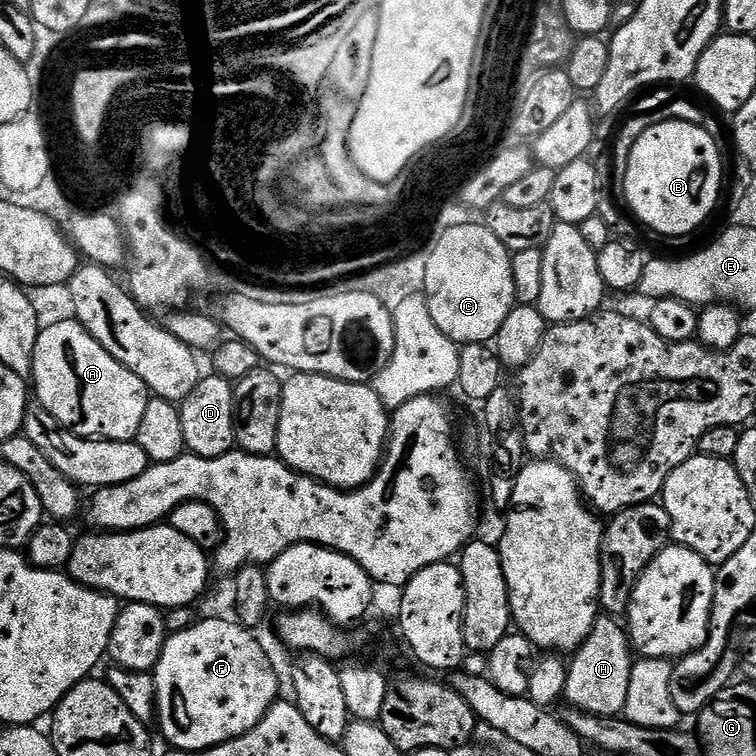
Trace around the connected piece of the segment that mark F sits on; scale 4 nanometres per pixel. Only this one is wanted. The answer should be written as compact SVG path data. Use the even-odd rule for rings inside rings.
M200 618L186 630L171 633L162 646L154 679L161 734L174 747L196 754L258 726L279 697L278 678L265 651L239 622Z

